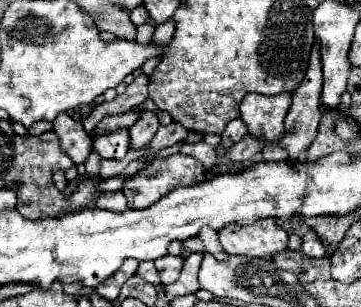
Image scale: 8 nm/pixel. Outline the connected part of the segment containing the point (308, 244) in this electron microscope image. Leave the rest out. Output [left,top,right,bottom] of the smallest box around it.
[302,229,326,257]

